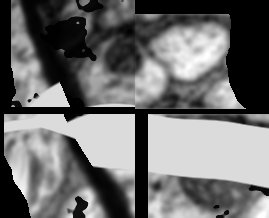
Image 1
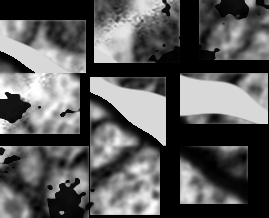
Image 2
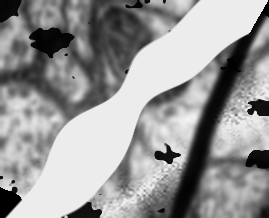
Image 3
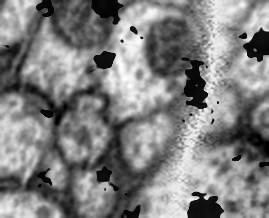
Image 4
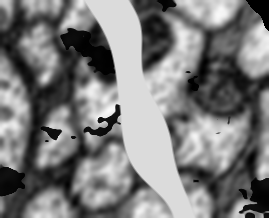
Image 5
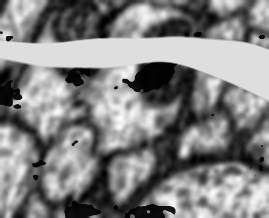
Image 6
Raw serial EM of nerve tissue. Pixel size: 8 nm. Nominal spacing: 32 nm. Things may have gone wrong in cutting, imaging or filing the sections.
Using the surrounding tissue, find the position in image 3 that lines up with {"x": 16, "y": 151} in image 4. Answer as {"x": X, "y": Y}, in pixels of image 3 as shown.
{"x": 222, "y": 210}

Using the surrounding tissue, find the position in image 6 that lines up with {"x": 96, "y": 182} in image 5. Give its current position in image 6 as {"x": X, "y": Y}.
{"x": 69, "y": 175}

